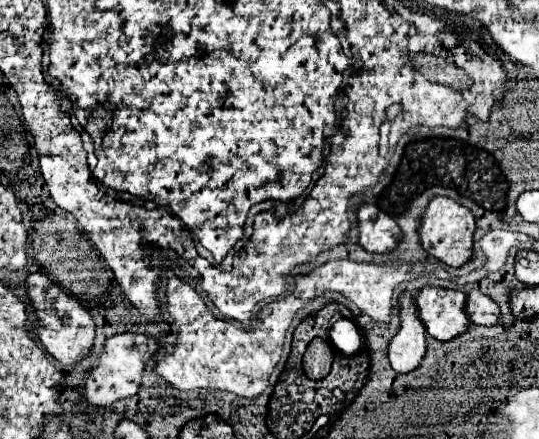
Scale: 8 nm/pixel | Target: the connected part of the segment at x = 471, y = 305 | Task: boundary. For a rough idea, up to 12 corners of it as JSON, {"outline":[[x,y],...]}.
{"outline":[[479,290],[469,294],[467,312],[479,326],[495,326],[499,306]]}

